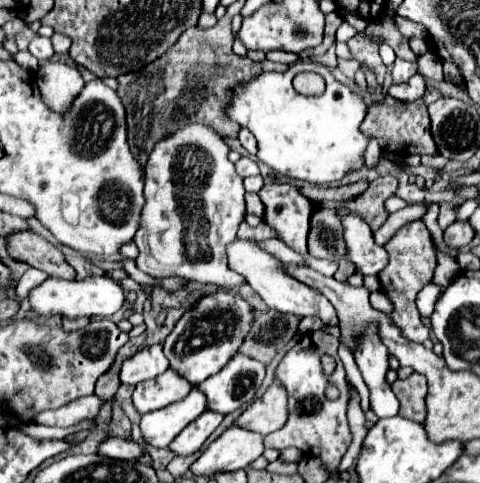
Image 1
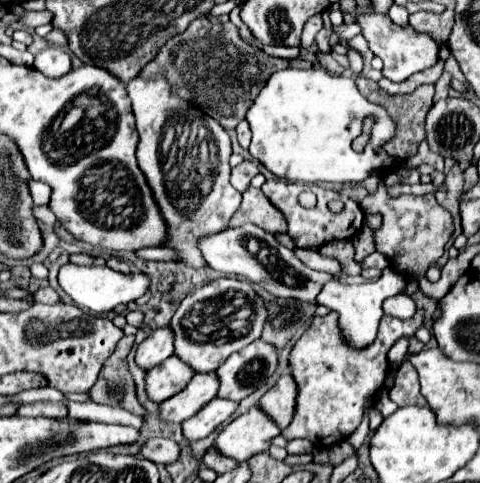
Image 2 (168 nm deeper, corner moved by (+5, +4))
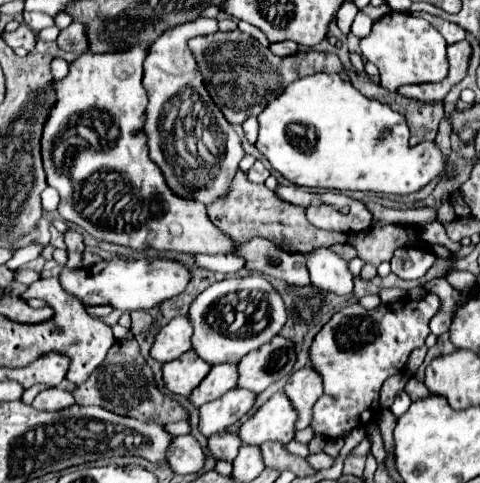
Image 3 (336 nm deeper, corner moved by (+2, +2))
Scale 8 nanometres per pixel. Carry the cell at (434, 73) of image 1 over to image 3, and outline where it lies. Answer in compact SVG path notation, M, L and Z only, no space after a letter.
M390 12L374 22L370 36L360 40L360 50L368 62L378 66L382 78L380 84L386 90L396 90L404 84L440 82L448 74L446 40L430 26L430 22L404 12Z

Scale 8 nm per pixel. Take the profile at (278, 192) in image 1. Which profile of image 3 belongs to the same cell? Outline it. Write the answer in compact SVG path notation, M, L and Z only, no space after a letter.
M278 188L276 194L290 204L306 208L306 218L312 226L322 230L336 230L344 234L366 230L372 224L372 214L368 208L346 194L310 194L304 190L286 190Z

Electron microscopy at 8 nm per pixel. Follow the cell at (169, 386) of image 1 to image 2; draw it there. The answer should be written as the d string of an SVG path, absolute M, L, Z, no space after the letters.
M171 356L163 364L151 368L147 372L147 378L145 378L147 394L151 400L163 402L163 400L175 396L177 392L181 392L189 384L193 374L195 374L195 370L189 368L189 364L185 364L177 356Z

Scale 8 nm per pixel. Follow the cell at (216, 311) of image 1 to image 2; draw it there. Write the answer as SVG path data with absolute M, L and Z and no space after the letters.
M219 278L209 284L201 284L193 288L189 296L185 296L171 318L171 328L175 332L175 354L195 372L213 372L233 352L259 340L265 320L265 302L249 282L237 278Z

